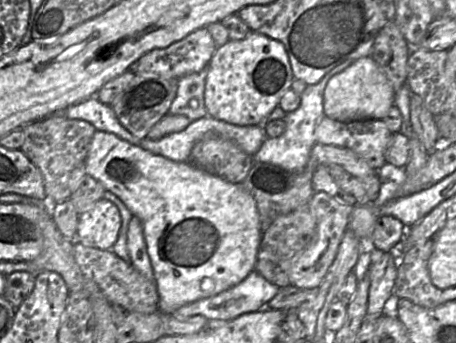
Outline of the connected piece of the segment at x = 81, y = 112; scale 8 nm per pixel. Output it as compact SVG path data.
M96 96L80 101L61 113L69 119L80 119L91 123L96 130L113 133L130 144L139 146L141 139L133 136L118 121L112 107L103 104Z

